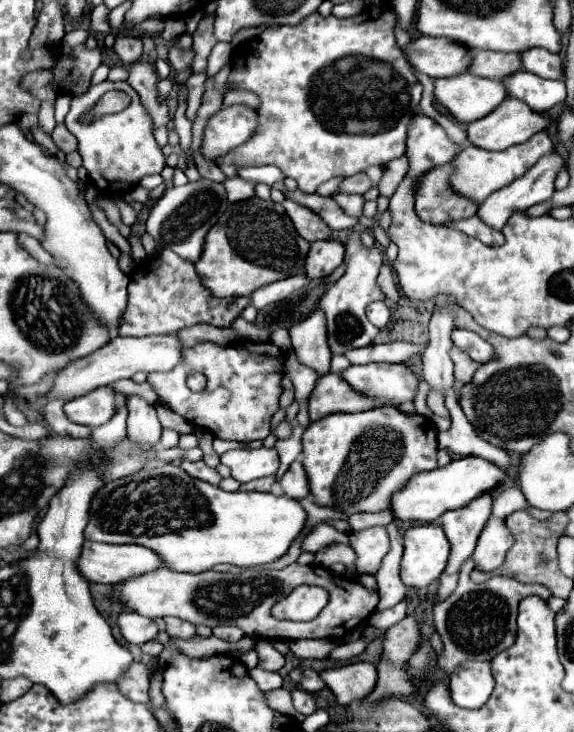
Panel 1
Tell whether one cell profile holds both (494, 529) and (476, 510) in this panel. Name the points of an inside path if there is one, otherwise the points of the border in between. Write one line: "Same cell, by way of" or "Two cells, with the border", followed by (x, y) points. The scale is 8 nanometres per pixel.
Two cells, with the border (471, 558), (472, 553), (476, 548), (477, 536), (480, 536), (480, 533), (482, 532), (484, 525), (488, 522), (488, 519), (491, 517), (492, 514)

